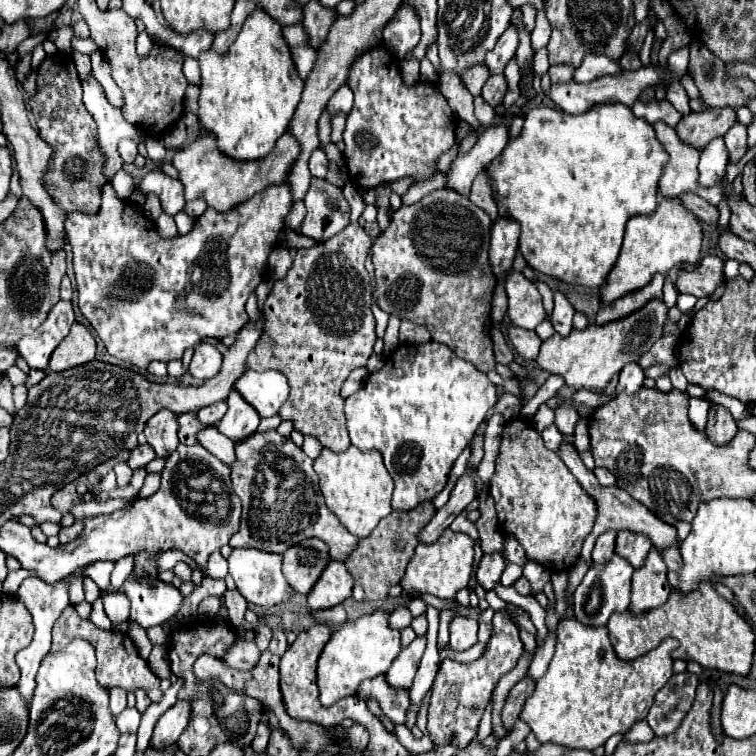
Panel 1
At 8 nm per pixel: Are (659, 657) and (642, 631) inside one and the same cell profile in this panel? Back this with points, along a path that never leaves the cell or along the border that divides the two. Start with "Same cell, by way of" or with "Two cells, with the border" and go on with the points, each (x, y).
Two cells, with the border (629, 661), (642, 657), (651, 649), (658, 647), (659, 643), (662, 643), (667, 637), (672, 637), (678, 641), (678, 647), (673, 652), (674, 660)

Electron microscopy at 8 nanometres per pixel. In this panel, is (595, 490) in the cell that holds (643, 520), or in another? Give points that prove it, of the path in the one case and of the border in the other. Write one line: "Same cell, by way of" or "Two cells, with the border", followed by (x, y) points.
Same cell, by way of (620, 512)

